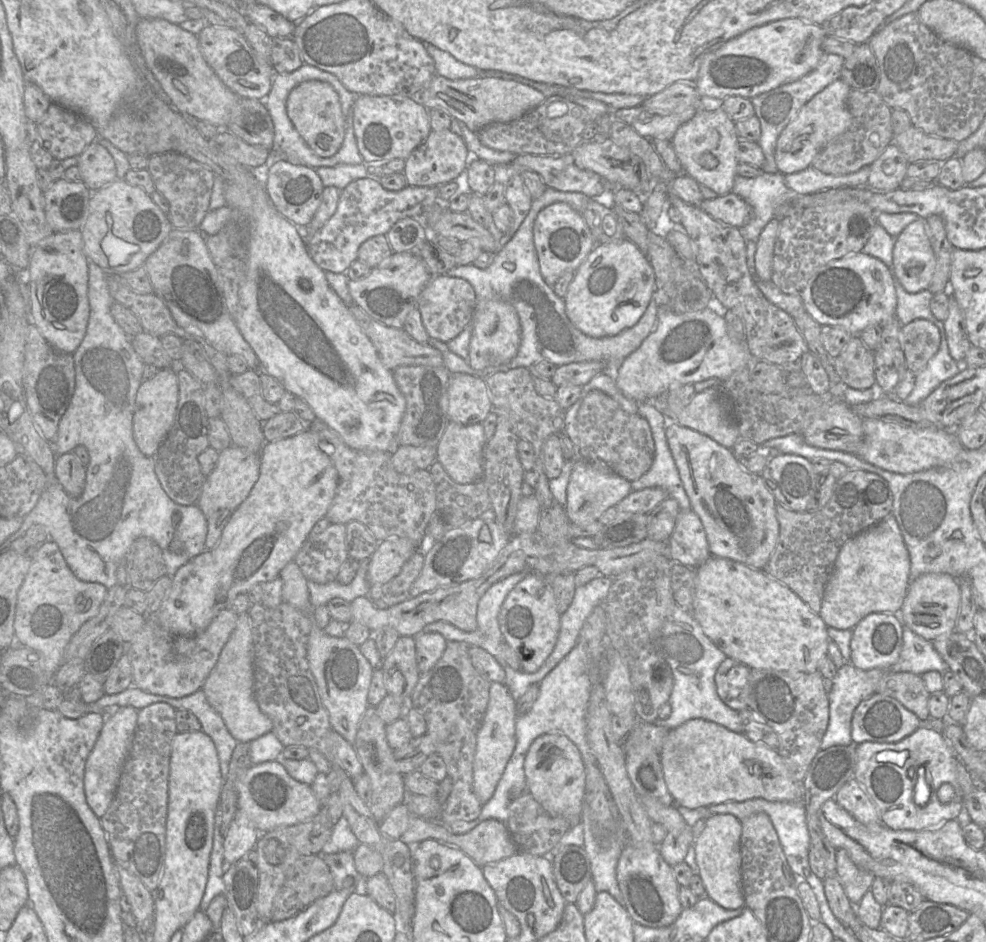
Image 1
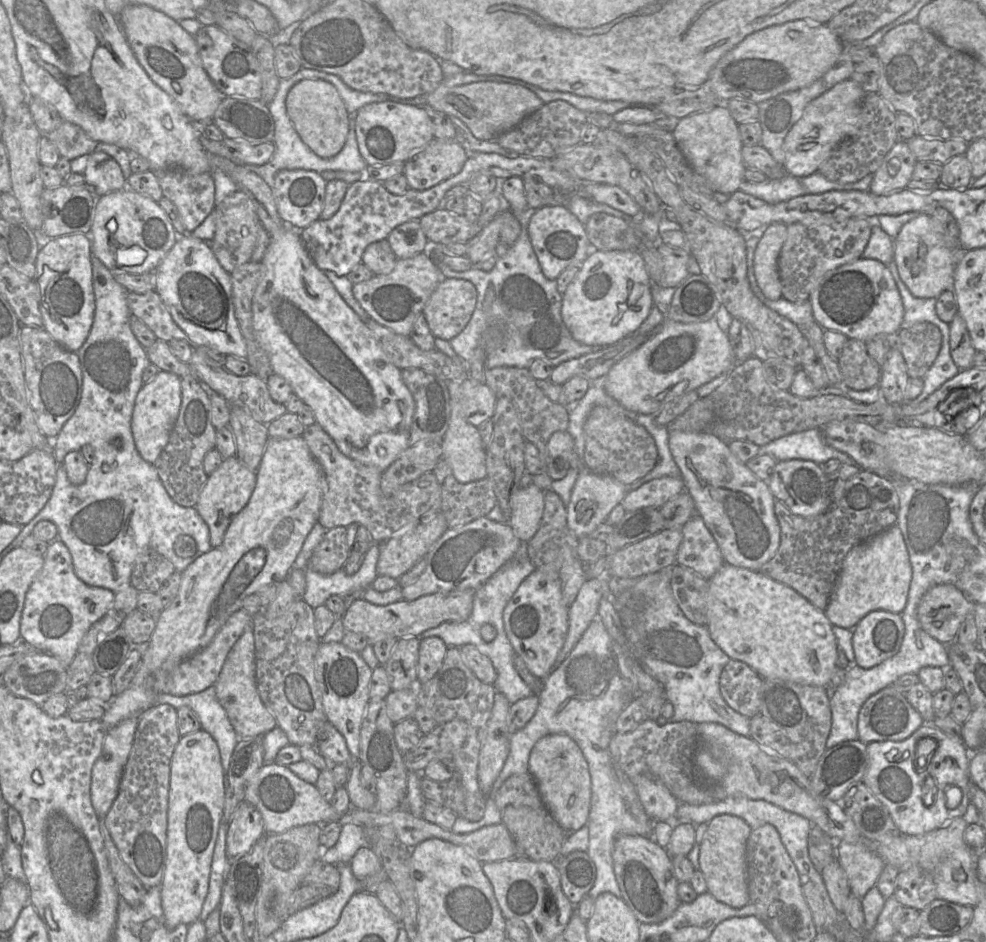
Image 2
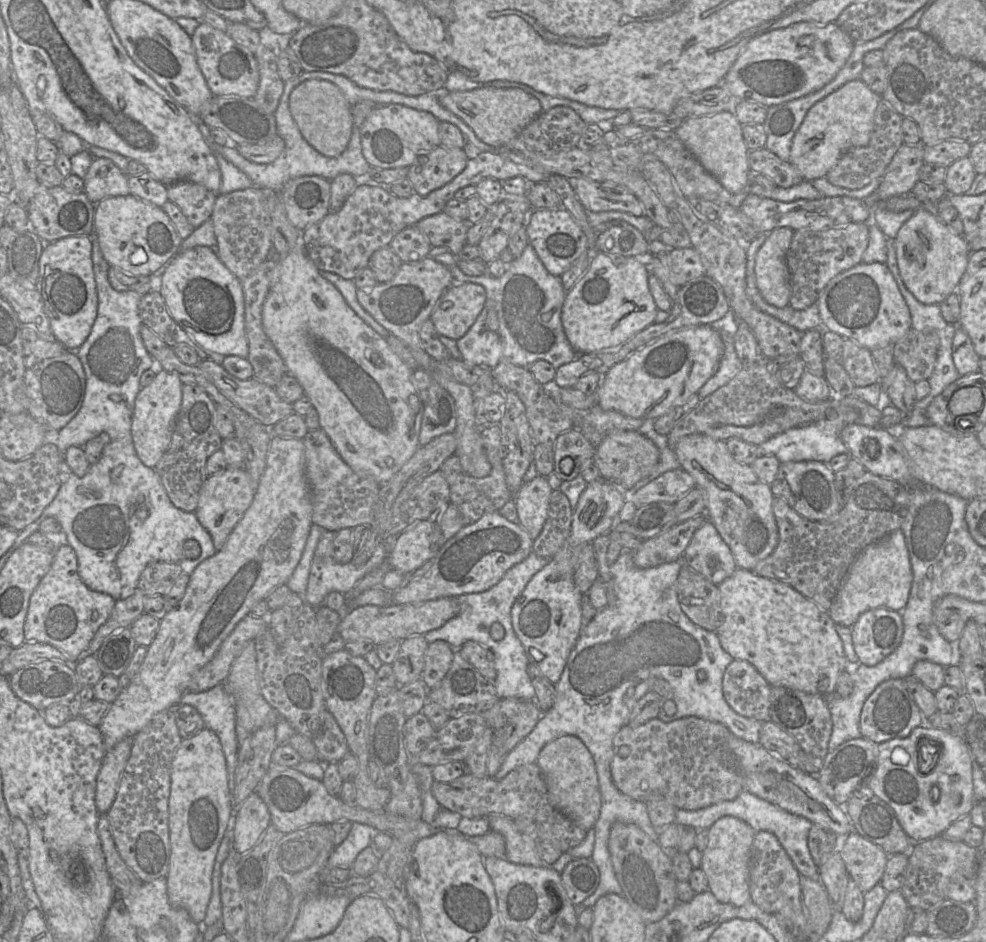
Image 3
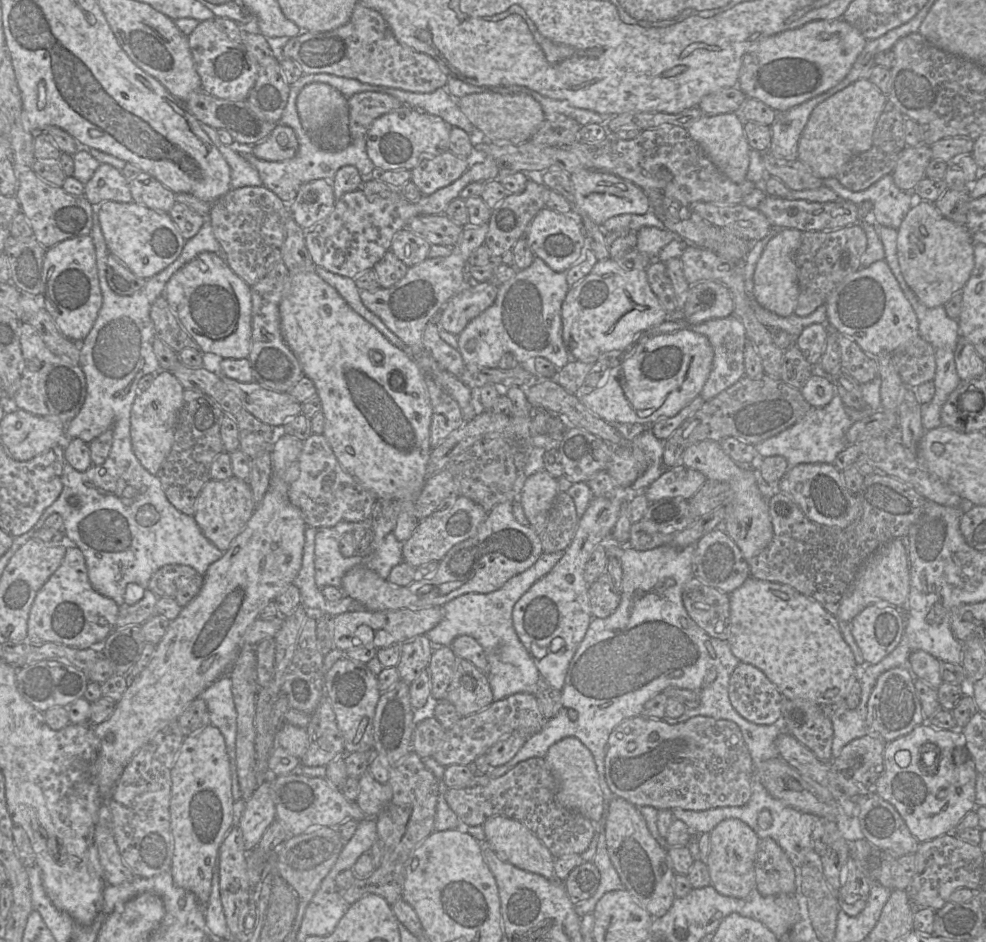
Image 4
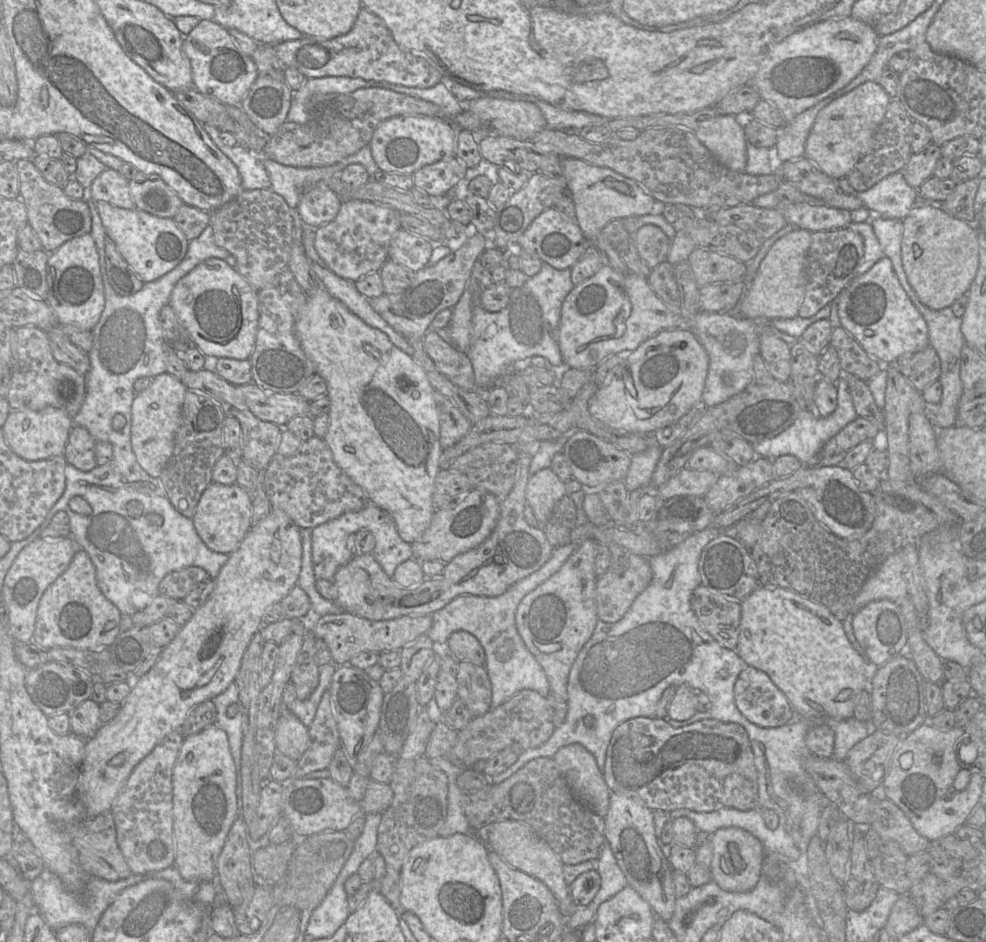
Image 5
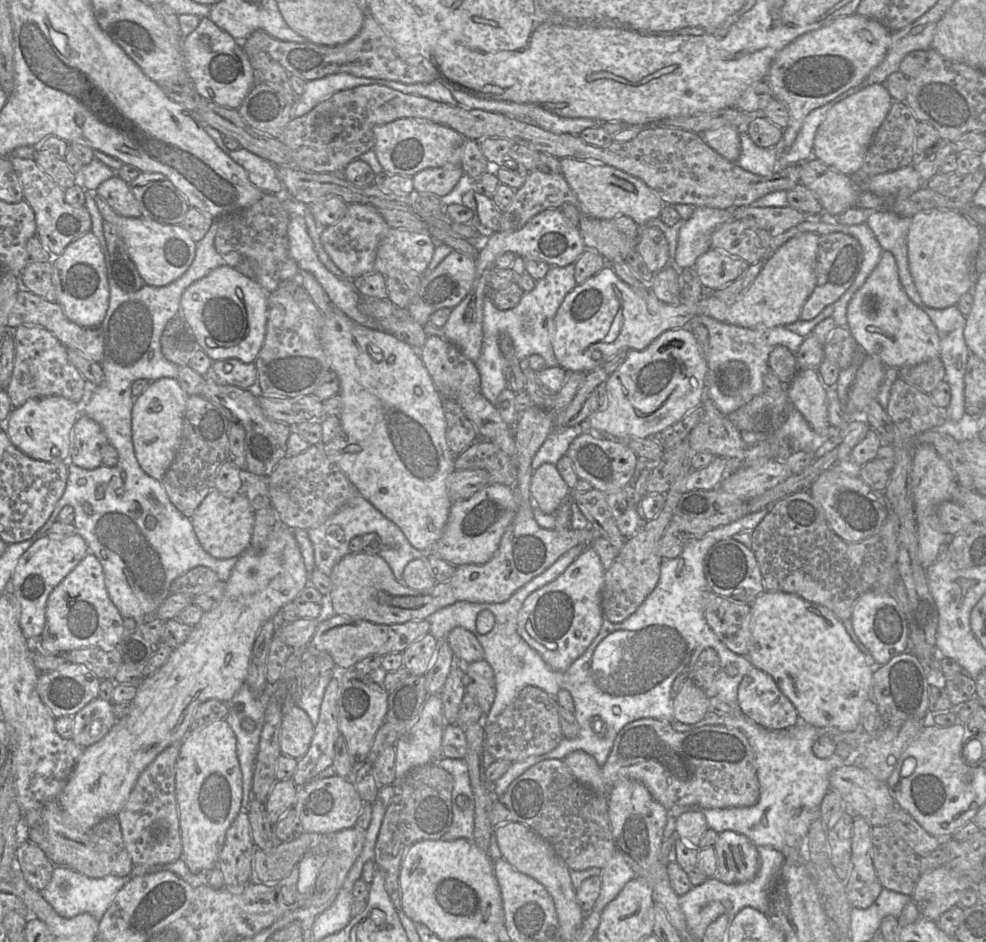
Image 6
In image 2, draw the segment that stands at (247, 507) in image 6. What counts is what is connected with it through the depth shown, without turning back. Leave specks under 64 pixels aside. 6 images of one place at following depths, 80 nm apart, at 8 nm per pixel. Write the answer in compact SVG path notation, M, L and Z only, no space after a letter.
M237 456L223 459L222 463L207 478L196 510L207 524L212 548L219 547L233 518L247 505L256 485L256 472L251 471Z

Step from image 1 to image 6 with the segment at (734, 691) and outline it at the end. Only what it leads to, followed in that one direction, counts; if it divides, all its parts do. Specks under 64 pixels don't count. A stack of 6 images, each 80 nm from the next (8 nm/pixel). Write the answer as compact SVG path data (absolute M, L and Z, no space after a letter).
M753 667L738 687L738 703L745 716L766 729L784 729L798 723L798 712L791 701L780 691L773 677Z

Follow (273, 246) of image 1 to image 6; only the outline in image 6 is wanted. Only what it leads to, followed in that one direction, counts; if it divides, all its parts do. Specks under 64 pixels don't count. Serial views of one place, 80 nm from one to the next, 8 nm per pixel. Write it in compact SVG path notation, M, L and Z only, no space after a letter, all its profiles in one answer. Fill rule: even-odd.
M334 308L329 313L323 315L325 321L320 331L320 342L329 360L331 370L336 373L339 379L340 391L338 395L340 395L342 402L342 412L339 419L343 432L342 436L333 439L327 444L322 444L323 451L327 458L344 473L358 493L399 527L414 548L422 552L429 551L431 545L442 536L448 520L452 501L447 494L446 481L449 475L455 471L454 462L456 455L450 450L446 440L446 419L443 410L442 395L436 389L424 366L419 349L413 348L383 330L364 327ZM349 445L355 445L355 452L345 452L345 448Z

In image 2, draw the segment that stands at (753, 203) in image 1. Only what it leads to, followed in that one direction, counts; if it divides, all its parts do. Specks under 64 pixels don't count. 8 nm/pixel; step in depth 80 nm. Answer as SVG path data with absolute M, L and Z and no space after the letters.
M785 175L781 179L767 178L760 183L743 180L739 190L770 204L777 204L807 194L800 179L792 175Z

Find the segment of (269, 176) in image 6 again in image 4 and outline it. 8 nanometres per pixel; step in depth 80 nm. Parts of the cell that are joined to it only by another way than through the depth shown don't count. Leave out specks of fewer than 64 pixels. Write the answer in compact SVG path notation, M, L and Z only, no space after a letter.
M202 122L200 123L200 126L230 166L231 189L237 189L245 186L262 186L262 181L258 171L237 150L237 147L229 147L228 145L223 144L220 141L215 128Z

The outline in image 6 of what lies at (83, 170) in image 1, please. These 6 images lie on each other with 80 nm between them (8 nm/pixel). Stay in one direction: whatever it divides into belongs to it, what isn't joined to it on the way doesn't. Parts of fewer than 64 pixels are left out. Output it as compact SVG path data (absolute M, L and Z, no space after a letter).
M117 174L103 181L96 193L118 214L125 217L141 217L137 200L131 192L129 185Z

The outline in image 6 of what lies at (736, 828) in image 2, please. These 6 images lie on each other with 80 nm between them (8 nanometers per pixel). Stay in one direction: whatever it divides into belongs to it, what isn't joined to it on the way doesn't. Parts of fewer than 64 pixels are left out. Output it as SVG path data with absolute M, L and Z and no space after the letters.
M734 831L718 833L713 845L717 857L716 876L725 884L751 881L760 868L757 846Z

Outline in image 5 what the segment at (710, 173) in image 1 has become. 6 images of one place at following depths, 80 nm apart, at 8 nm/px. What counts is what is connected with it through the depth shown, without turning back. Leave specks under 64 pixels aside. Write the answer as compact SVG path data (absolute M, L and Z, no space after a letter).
M730 114L704 121L695 131L698 140L724 166L736 172L745 172L747 139L744 121Z

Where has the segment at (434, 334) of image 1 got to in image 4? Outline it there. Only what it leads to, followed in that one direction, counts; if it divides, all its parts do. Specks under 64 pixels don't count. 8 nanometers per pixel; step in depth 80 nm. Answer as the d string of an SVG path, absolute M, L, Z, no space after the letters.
M484 282L463 288L442 308L440 328L454 335L461 334L474 318L493 305L497 287L498 285Z

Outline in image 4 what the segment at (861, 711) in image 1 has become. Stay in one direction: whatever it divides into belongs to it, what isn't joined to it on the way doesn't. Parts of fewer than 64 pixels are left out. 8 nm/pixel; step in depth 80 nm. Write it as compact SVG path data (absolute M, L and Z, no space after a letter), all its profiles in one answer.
M907 666L889 669L878 677L867 703L868 734L877 735L885 741L893 741L909 734L916 726L926 723L914 681L915 676Z

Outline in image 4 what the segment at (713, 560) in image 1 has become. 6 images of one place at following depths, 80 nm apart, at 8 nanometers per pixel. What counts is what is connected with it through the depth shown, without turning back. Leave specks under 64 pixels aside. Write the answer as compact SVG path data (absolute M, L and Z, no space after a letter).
M752 576L731 594L730 636L727 642L740 662L760 669L787 699L803 699L819 706L836 704L844 700L857 681L857 663L845 642L838 619L823 606L809 599L789 585L758 580Z

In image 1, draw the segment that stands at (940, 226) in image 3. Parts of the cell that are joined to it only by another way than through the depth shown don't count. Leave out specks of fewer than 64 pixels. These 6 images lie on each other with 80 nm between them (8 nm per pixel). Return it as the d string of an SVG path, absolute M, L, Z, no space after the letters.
M926 221L910 223L895 239L893 249L894 278L906 292L916 294L928 290L936 259L926 232Z

